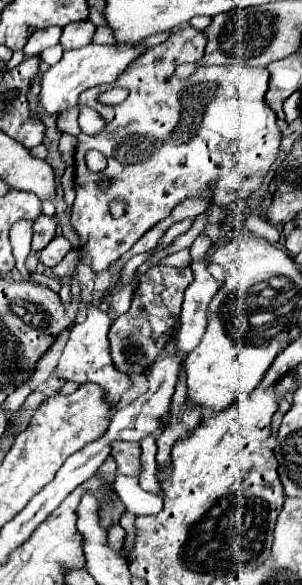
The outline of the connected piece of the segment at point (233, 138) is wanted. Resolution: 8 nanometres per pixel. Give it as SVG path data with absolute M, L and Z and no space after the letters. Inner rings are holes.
M185 25L173 31L165 43L157 47L147 47L111 85L101 85L95 89L87 89L79 97L79 105L87 105L95 109L101 119L107 123L99 135L87 135L79 129L77 117L79 107L65 109L57 117L57 129L61 133L77 137L75 147L75 205L71 209L71 225L79 235L81 249L85 253L87 263L95 273L105 271L111 263L115 263L123 253L127 253L137 239L145 235L153 225L171 215L171 211L189 197L209 197L211 205L227 207L237 199L249 197L255 189L261 187L263 177L275 163L281 145L281 131L275 123L273 111L265 103L265 87L269 79L269 71L265 67L245 67L245 65L201 65L197 73L187 79L179 79L175 75L175 67L181 63L199 63L205 51L205 35L203 31ZM111 87L127 87L127 99L117 107L105 107L97 103L97 95ZM89 149L101 151L109 165L103 173L91 173L85 167L85 153ZM99 179L109 179L109 187L99 191ZM215 179L215 185L209 189L209 181ZM125 199L129 203L123 217L113 219L109 213L109 201Z

